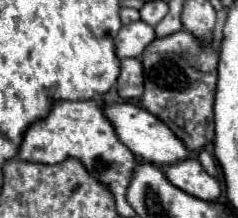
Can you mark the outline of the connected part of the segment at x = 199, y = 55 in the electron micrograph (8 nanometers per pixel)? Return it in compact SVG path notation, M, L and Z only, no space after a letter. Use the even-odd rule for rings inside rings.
M177 31L155 39L141 55L145 67L145 93L141 105L159 117L185 145L199 153L215 137L213 99L217 85L219 51L213 43L203 43L189 31Z

